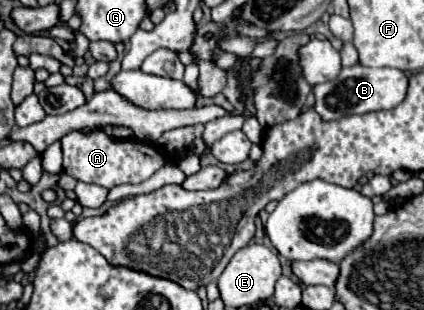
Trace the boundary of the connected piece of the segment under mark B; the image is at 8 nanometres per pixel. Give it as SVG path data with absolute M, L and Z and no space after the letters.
M356 63L352 67L342 69L334 81L326 81L322 85L312 87L314 109L322 121L334 121L348 115L362 115L362 113L380 111L380 109L392 109L402 103L402 99L406 97L406 89L408 89L406 73L390 67L372 69Z

